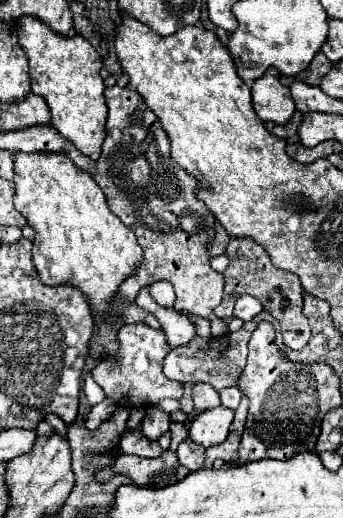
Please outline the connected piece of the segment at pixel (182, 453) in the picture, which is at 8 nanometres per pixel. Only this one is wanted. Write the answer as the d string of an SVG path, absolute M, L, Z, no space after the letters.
M186 437L180 445L178 445L178 451L176 451L178 459L182 465L186 465L190 471L198 471L204 463L204 447L202 445L196 445L190 437Z

